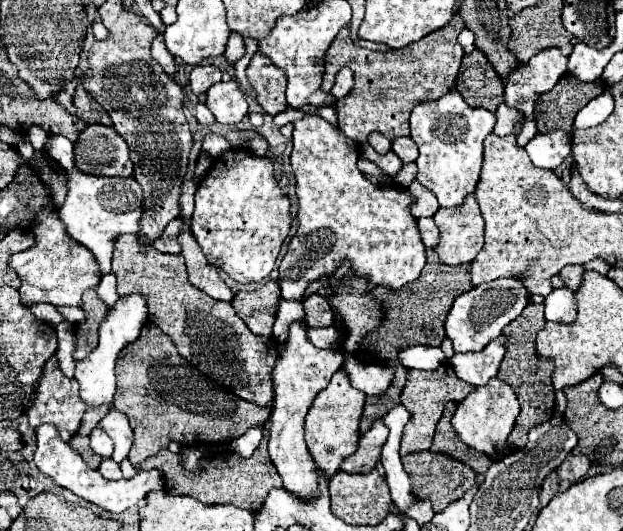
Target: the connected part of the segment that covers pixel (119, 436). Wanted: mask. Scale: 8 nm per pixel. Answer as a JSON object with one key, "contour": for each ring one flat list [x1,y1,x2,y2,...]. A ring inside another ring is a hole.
{"contour":[[110,411,102,421,100,421,100,427,112,437,114,441,114,453,112,453,112,459,116,463,122,463,130,449,132,449,132,439,134,439,134,433,128,425,128,419,126,415,122,415,120,411]]}

